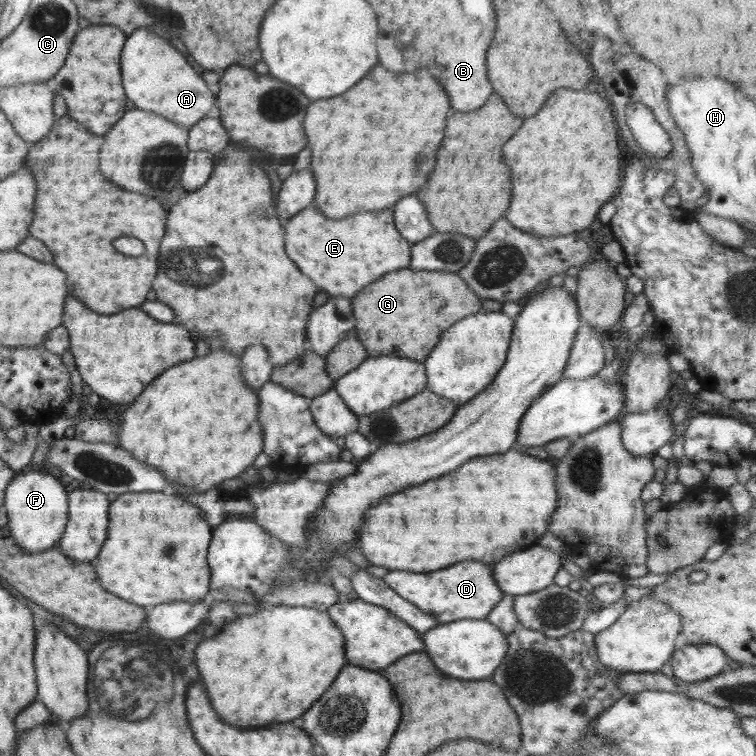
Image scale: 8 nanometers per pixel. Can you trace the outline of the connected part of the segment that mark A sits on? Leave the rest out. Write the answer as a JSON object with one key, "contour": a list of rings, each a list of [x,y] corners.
{"contour":[[[136,29],[126,37],[120,66],[122,86],[128,100],[142,110],[162,115],[182,127],[195,125],[216,104],[215,89],[194,72],[184,54],[152,30]]]}

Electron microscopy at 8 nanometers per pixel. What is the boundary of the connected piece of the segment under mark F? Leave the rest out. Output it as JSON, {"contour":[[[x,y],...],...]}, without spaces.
{"contour":[[[30,470],[28,474],[18,474],[5,490],[3,505],[7,510],[8,530],[14,541],[26,553],[45,551],[57,544],[68,522],[68,493],[54,473]]]}

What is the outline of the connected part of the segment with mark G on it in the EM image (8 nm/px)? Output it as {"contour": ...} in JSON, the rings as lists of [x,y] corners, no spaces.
{"contour":[[[412,268],[384,274],[384,278],[368,284],[354,296],[355,329],[325,356],[326,372],[336,382],[368,357],[380,355],[400,355],[424,362],[442,332],[460,318],[480,312],[482,301],[458,274]]]}

